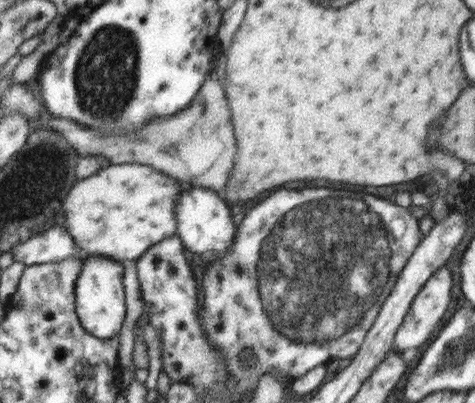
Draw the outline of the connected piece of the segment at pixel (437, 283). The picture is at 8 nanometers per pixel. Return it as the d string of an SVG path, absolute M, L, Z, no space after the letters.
M445 266L437 269L433 272L433 275L429 276L429 279L423 283L421 289L415 294L401 326L397 329L392 343L392 351L401 354L408 354L410 350L417 349L419 345L423 345L433 329L437 327L439 319L443 317L447 305L449 305L449 289L451 289L451 275Z

